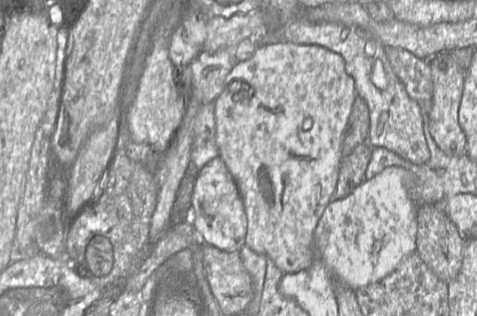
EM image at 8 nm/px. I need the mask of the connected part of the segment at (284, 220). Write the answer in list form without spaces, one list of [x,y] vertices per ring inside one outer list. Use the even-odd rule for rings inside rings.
[[[277,42],[272,44],[257,44],[256,51],[251,58],[236,62],[225,79],[224,91],[214,102],[216,142],[219,149],[219,156],[232,175],[245,207],[247,217],[245,244],[253,251],[270,258],[284,274],[295,273],[309,268],[317,257],[314,250],[314,232],[324,210],[333,199],[338,181],[339,168],[343,158],[341,150],[343,134],[355,98],[355,81],[347,74],[344,58],[340,54],[319,45]]]

